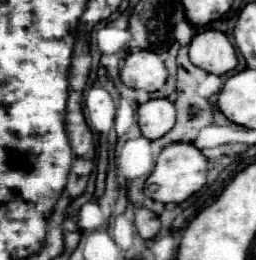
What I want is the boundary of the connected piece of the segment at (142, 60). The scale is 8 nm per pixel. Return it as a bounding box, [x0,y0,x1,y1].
[120,49,168,93]

